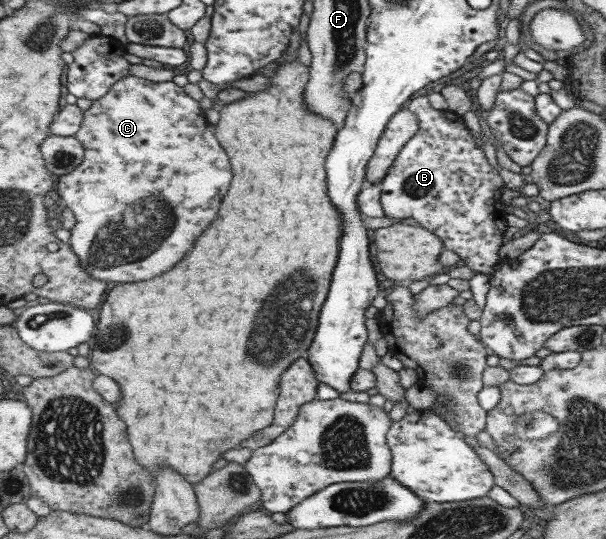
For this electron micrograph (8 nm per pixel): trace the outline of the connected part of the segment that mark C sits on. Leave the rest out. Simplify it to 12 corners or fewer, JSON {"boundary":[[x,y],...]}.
{"boundary":[[132,75],[85,111],[48,212],[108,284],[174,268],[232,164],[200,102]]}

